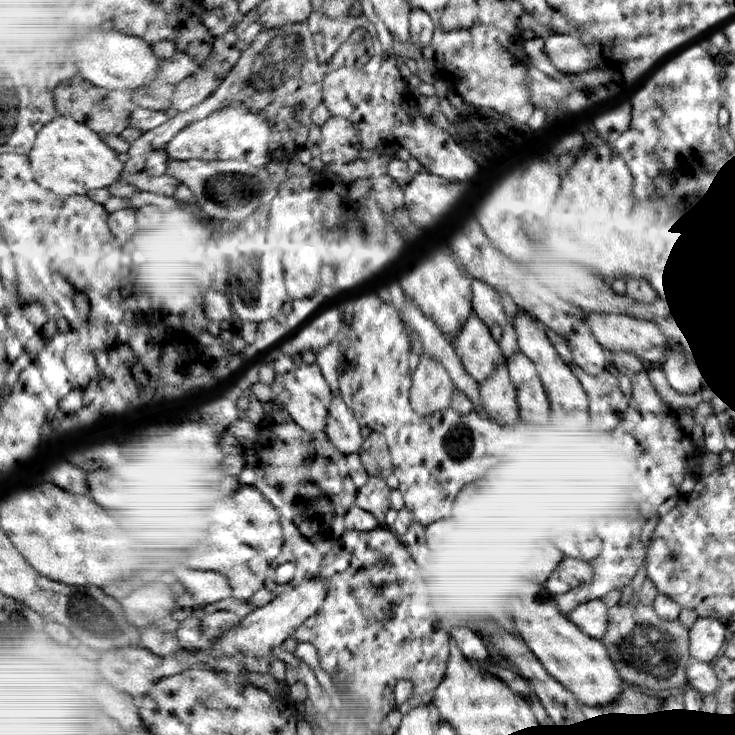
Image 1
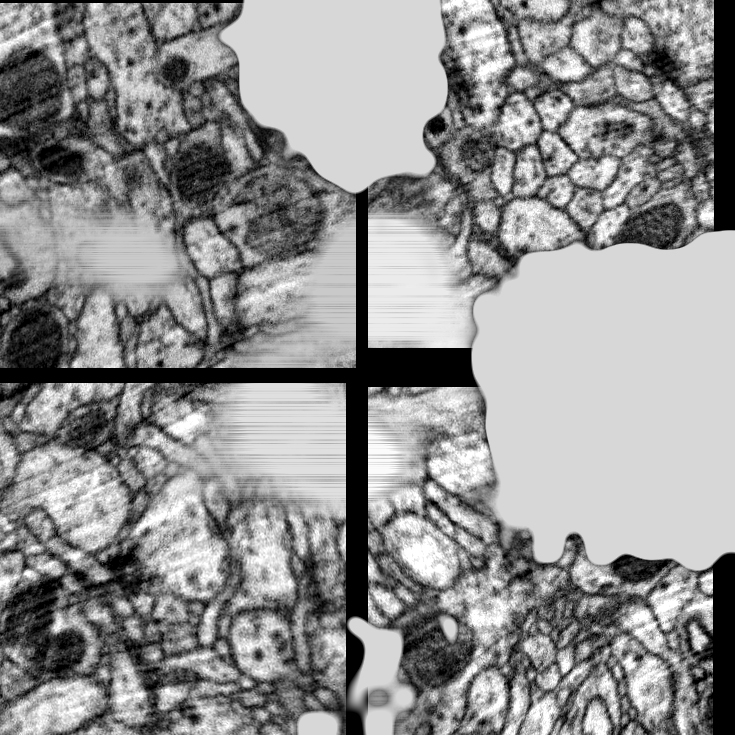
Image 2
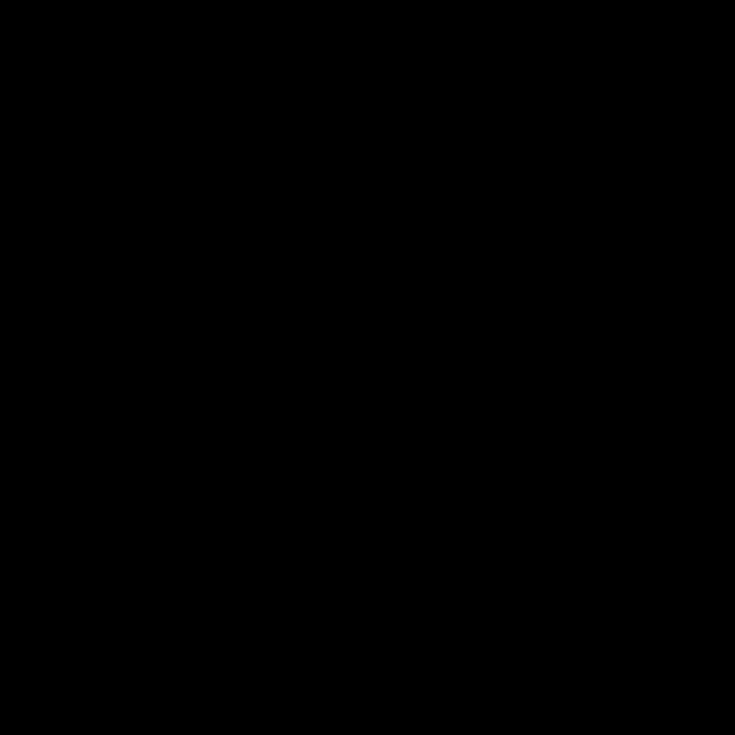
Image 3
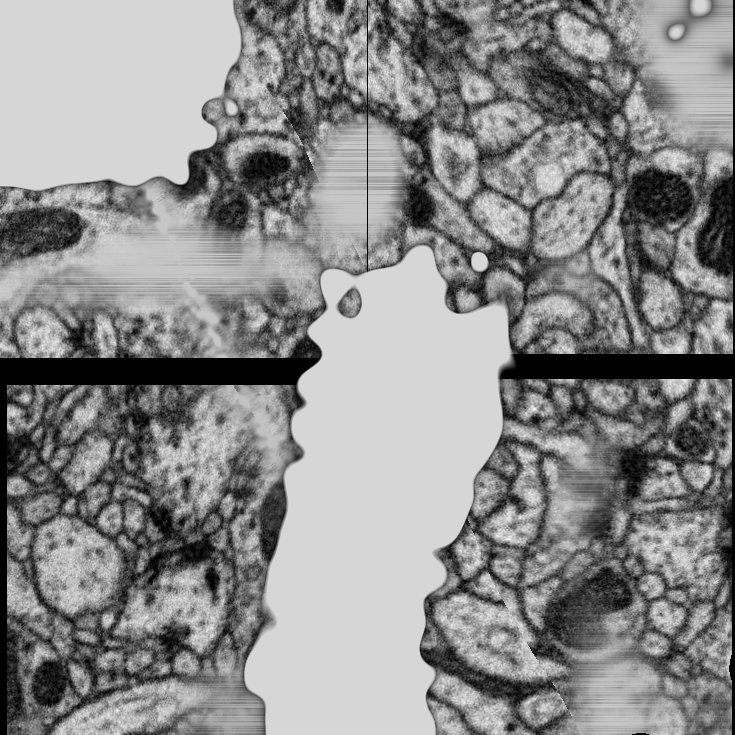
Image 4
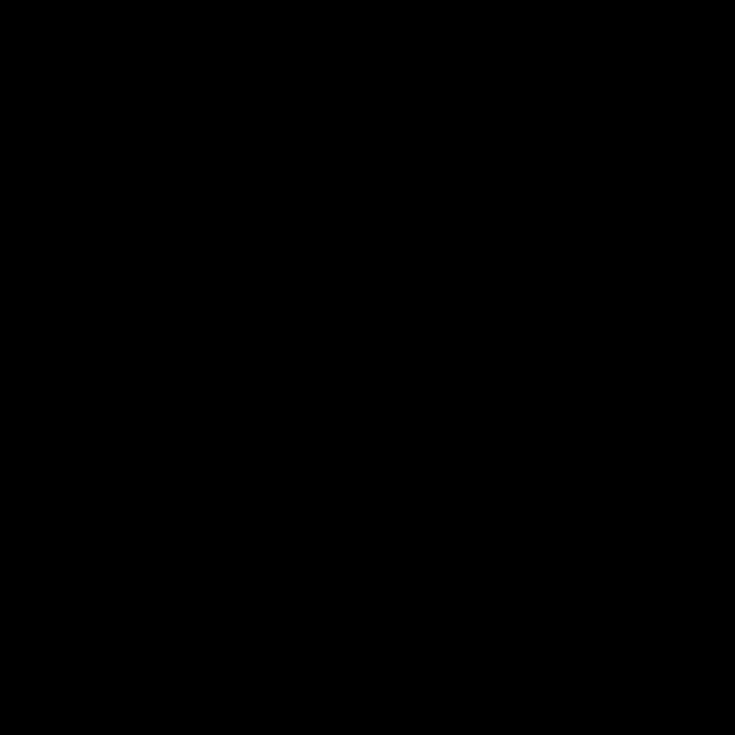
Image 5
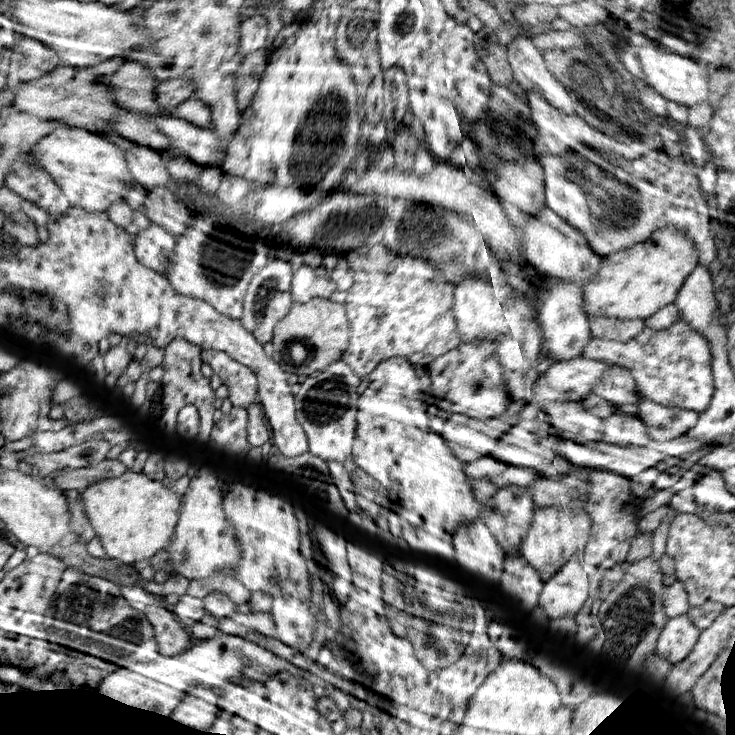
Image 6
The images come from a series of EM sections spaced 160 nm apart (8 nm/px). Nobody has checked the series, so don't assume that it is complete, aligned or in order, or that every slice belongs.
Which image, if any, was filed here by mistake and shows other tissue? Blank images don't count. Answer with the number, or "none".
none

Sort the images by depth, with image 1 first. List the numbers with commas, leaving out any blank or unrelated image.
1, 4, 6, 2

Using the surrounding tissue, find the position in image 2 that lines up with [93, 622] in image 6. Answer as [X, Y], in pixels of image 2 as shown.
[41, 623]

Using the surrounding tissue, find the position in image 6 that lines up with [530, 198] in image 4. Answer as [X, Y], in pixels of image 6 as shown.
[610, 242]

